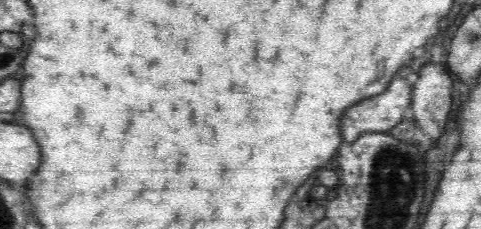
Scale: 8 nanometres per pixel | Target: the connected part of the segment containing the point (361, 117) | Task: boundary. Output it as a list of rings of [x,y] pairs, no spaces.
[[[393,79],[381,95],[351,105],[351,109],[341,113],[343,139],[351,143],[362,133],[389,132],[403,120],[403,111],[412,102],[412,89],[406,79]]]

